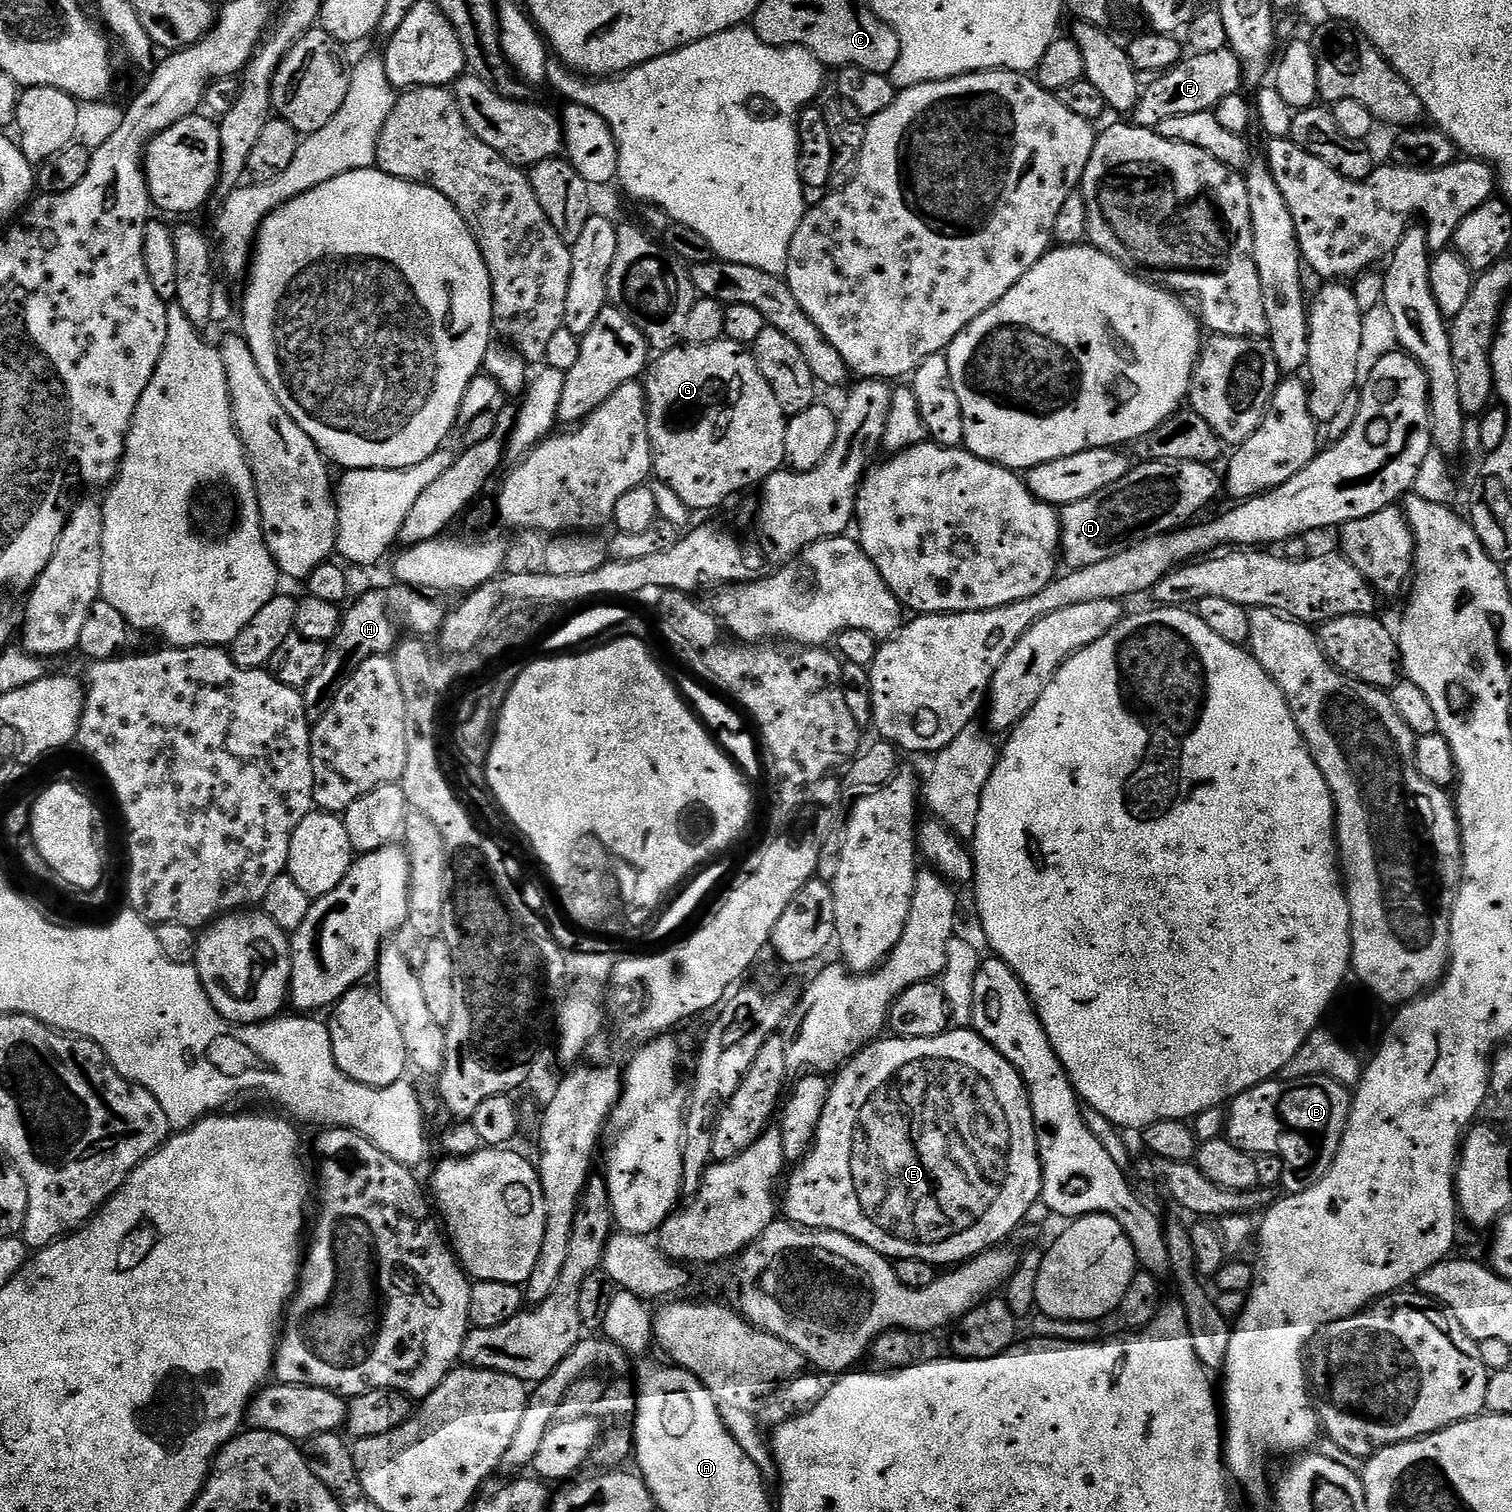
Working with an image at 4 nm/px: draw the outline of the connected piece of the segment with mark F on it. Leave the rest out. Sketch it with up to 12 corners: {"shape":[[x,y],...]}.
{"shape":[[1229,47],[1160,73],[1131,110],[1138,128],[1216,109],[1242,88]]}

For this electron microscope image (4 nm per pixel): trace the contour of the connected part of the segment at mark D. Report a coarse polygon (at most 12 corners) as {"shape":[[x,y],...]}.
{"shape":[[1140,462],[1059,509],[1059,555],[1094,566],[1222,492],[1202,462]]}

